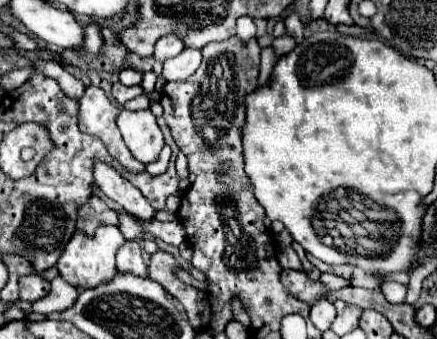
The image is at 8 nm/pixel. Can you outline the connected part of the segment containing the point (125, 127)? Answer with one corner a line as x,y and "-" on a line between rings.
122,110
118,116
118,128
136,160
150,164
158,158
164,138
156,124
156,116
150,110

